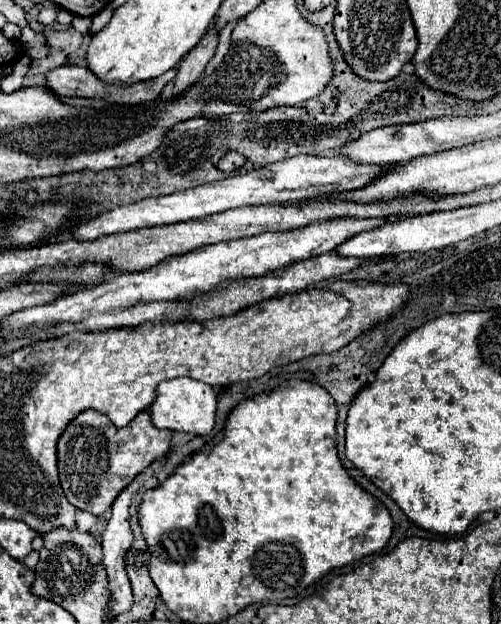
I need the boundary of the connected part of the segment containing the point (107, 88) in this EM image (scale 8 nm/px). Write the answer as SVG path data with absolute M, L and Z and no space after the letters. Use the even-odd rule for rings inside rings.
M60 66L56 70L50 70L48 74L48 88L52 88L58 96L74 96L74 98L98 98L104 102L122 102L122 104L138 104L138 102L146 102L146 100L154 100L160 96L164 84L168 80L172 80L176 76L176 70L168 70L166 74L152 78L152 80L144 80L144 82L136 82L132 86L124 86L124 84L108 84L108 82L100 82L100 78L96 78L96 74L92 74L88 68L82 66Z

